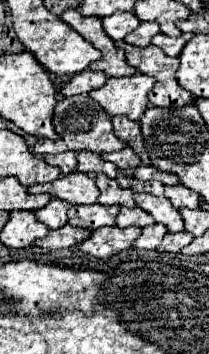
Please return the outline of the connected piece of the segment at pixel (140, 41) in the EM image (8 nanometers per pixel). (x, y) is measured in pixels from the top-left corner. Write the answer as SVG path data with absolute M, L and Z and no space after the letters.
M140 22L140 26L138 26L134 32L130 32L130 34L124 38L124 42L132 44L132 46L144 48L144 46L150 44L152 36L156 36L158 32L160 32L160 26L158 26L156 22Z

